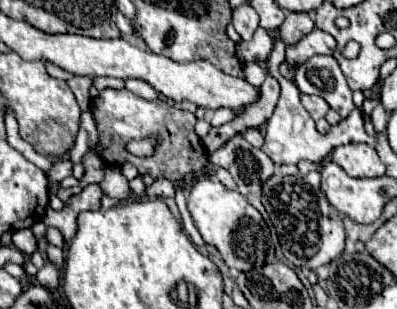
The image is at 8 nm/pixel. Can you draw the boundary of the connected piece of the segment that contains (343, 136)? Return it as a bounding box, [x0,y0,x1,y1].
[262,38,376,165]

